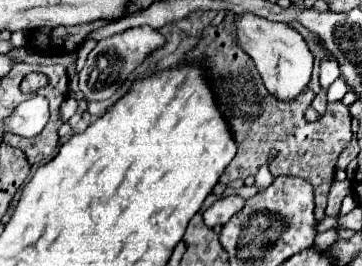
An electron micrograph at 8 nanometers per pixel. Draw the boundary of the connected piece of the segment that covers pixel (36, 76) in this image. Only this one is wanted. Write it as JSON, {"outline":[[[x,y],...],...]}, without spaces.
{"outline":[[[30,73],[30,75],[24,79],[24,83],[22,83],[22,91],[24,91],[24,93],[36,93],[40,87],[44,87],[44,83],[46,83],[46,77],[44,77],[44,75],[40,75],[40,73]]]}

